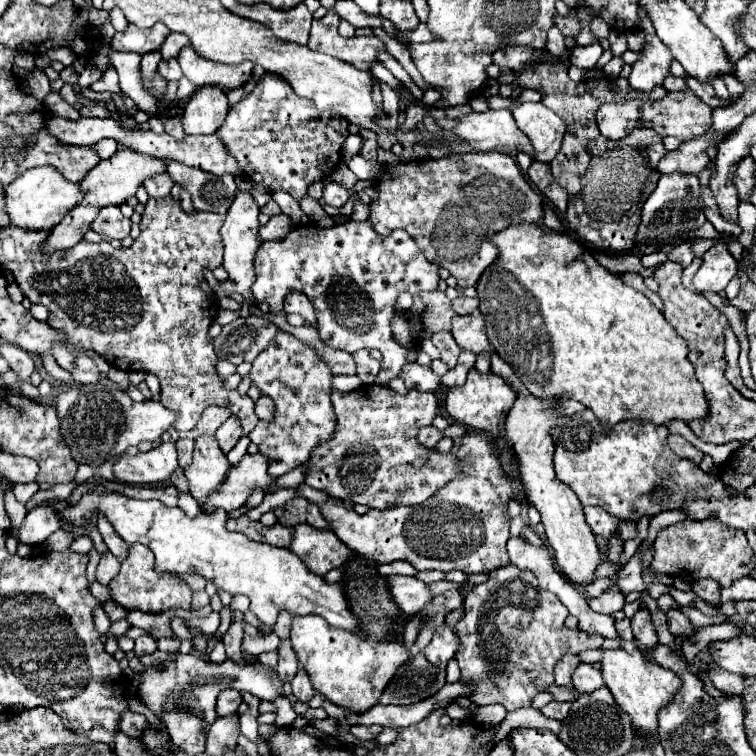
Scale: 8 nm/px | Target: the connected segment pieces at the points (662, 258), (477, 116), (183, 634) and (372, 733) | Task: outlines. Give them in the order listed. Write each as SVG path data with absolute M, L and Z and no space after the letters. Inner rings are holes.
M655 252L650 255L644 255L641 257L641 263L645 268L658 266L667 260L667 255L664 252Z
M486 110L462 116L452 134L476 152L504 146L532 154L532 146L518 130L510 110Z
M173 617L170 621L171 627L173 628L174 634L176 634L181 639L192 639L192 635L189 629L185 626L184 620L179 617Z
M356 726L356 728L350 728L350 732L360 738L360 740L374 740L378 738L378 734L382 732L382 728L368 728L368 726Z

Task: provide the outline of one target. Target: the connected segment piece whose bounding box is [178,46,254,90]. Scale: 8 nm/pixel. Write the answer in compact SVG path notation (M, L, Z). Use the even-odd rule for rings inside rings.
M184 46L178 56L180 68L188 80L192 80L198 88L202 86L220 86L224 90L240 88L252 78L252 62L244 62L240 66L224 66L202 56L196 56L192 46Z

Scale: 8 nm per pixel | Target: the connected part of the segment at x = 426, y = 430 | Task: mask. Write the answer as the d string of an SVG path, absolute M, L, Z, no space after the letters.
M424 426L418 430L416 438L424 448L434 448L442 436L440 436L440 430L436 430L434 426Z

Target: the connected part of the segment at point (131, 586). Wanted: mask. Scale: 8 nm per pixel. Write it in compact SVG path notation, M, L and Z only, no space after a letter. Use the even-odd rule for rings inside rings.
M132 544L128 558L122 562L120 572L110 584L112 600L122 604L126 610L140 610L140 612L176 612L176 610L190 610L192 590L188 584L174 576L174 574L158 574L154 570L154 554L148 546Z

